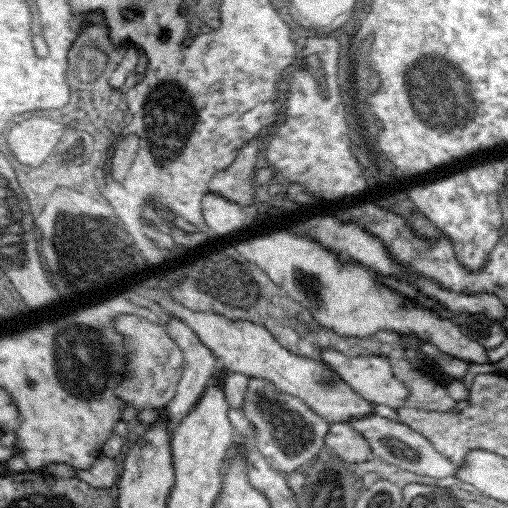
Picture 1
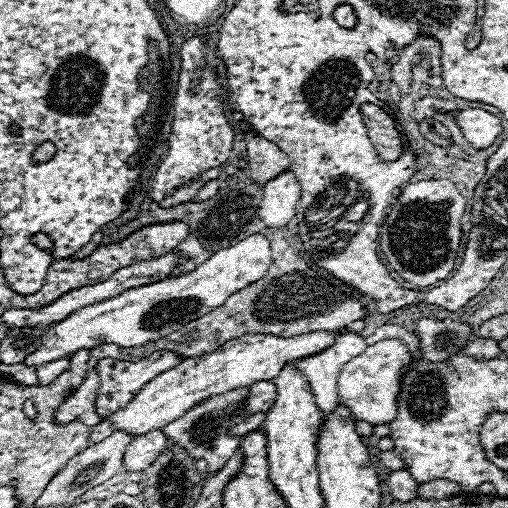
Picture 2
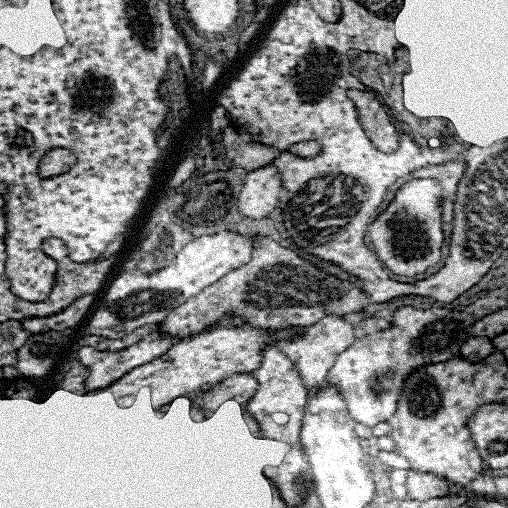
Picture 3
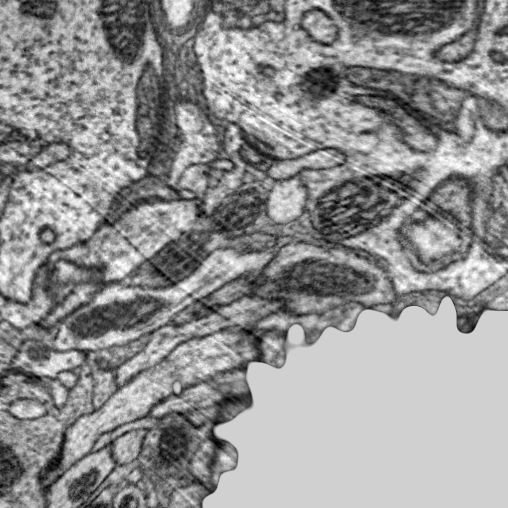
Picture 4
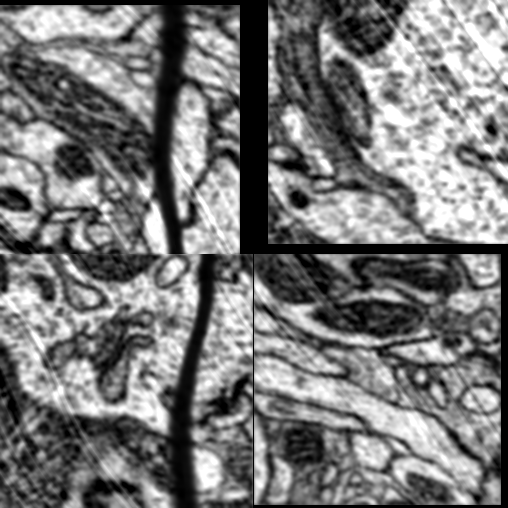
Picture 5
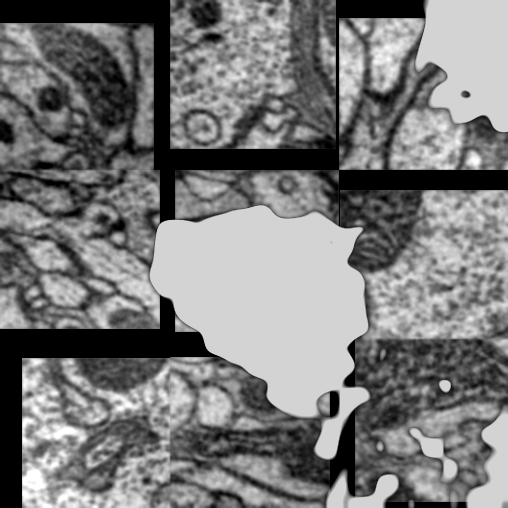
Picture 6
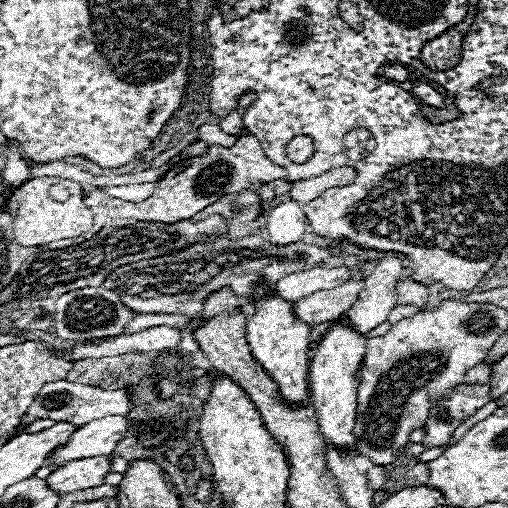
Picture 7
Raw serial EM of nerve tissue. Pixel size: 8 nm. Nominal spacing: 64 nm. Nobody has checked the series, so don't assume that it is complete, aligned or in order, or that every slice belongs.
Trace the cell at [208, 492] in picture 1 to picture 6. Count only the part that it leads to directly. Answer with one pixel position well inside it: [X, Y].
[400, 25]

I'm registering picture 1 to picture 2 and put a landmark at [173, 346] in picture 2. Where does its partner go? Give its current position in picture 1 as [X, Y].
[314, 337]

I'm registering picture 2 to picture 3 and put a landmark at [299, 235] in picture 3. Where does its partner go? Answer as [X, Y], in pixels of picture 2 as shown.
[316, 245]

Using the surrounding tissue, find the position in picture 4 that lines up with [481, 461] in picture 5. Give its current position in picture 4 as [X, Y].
[30, 466]

